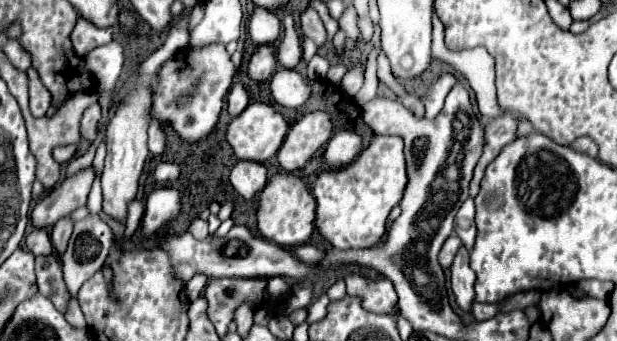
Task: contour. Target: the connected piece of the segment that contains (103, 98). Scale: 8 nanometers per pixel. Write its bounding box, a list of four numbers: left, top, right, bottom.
[85,41,125,128]

